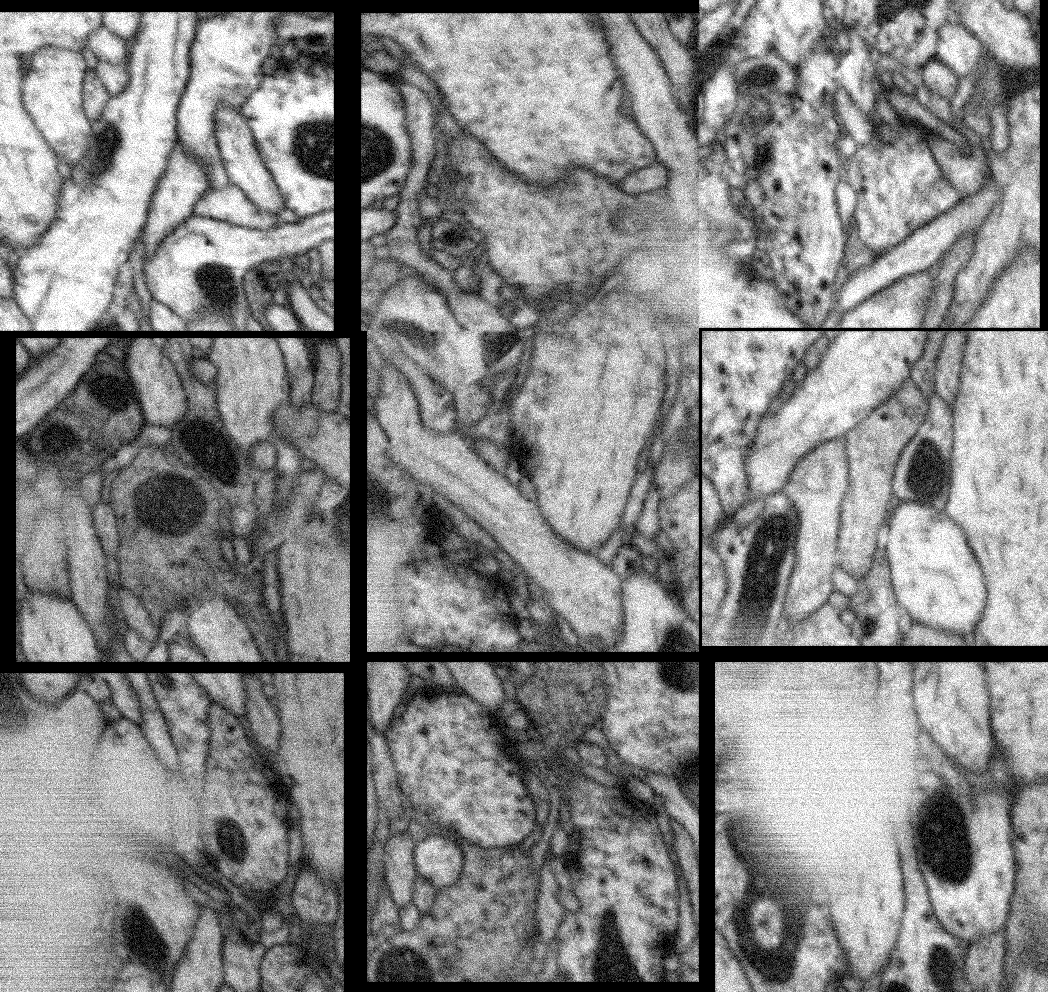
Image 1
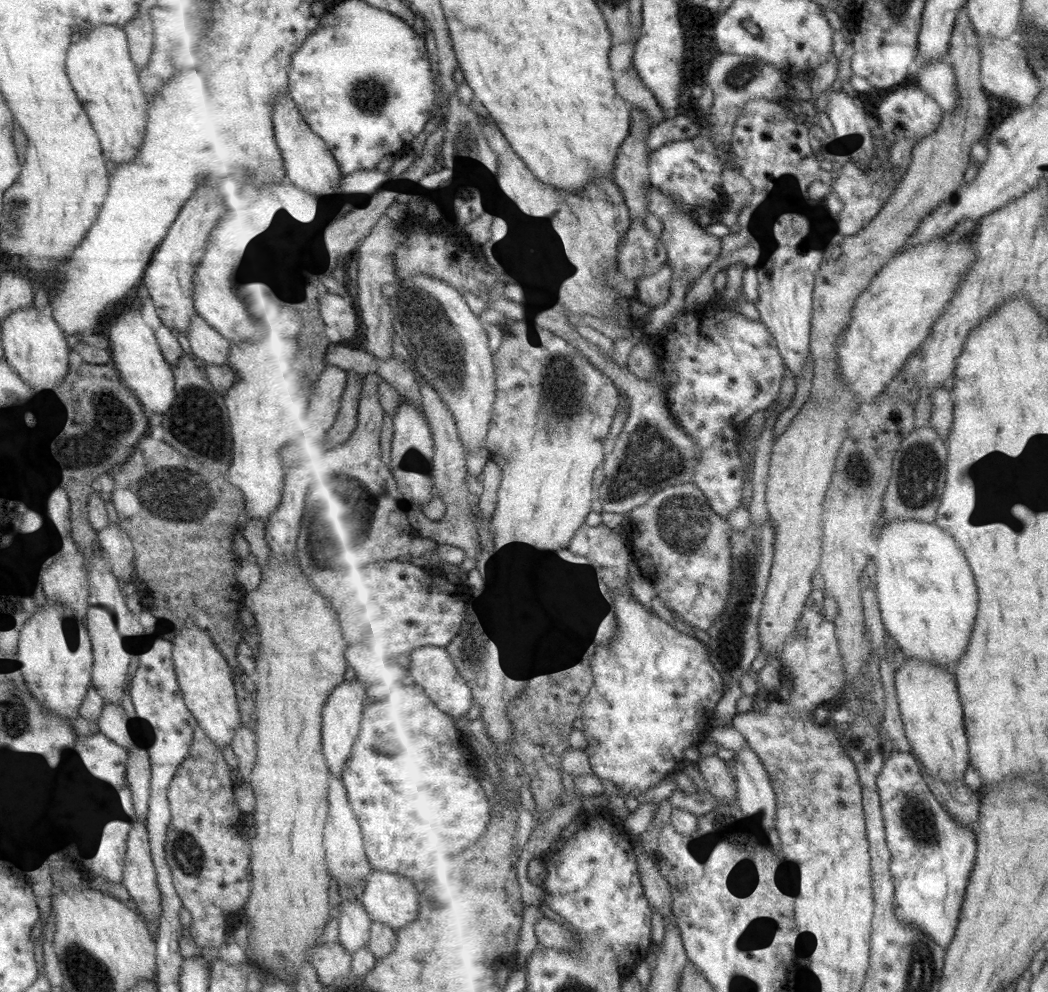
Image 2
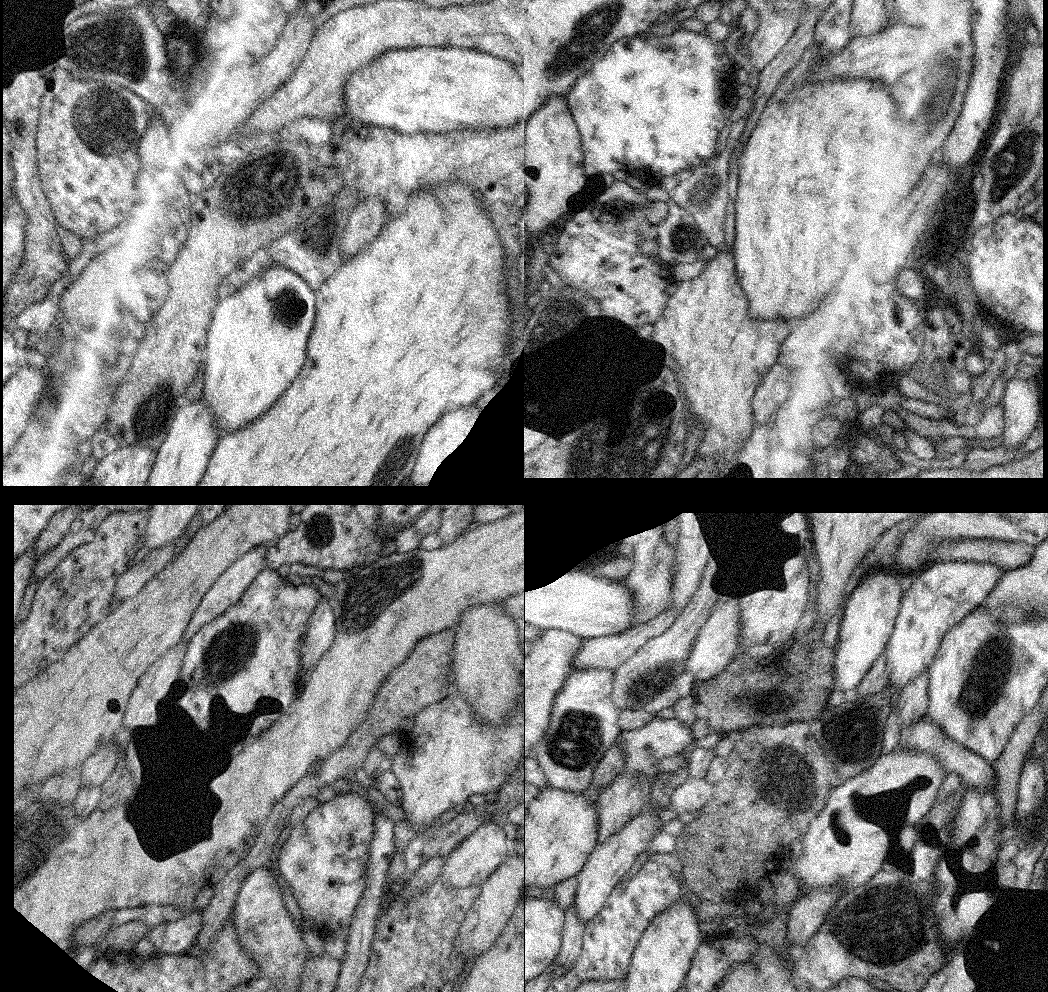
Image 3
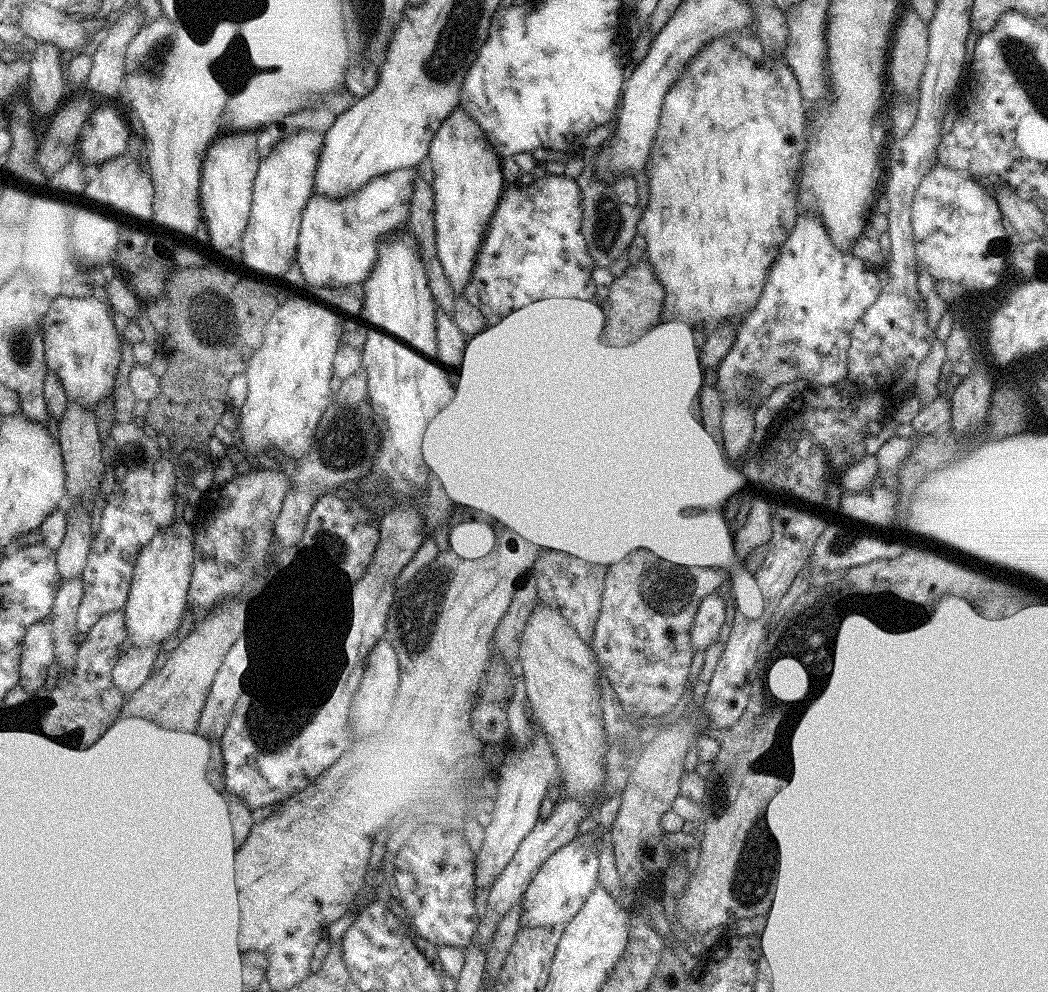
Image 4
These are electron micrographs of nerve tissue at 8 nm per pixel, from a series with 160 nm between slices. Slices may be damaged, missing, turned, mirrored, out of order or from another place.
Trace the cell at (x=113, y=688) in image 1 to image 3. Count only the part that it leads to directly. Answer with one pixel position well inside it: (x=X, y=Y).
(x=571, y=943)

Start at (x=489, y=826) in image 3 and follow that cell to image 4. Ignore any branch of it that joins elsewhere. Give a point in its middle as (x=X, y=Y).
(x=561, y=887)

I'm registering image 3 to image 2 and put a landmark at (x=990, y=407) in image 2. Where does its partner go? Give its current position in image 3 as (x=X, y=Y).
(x=424, y=228)

